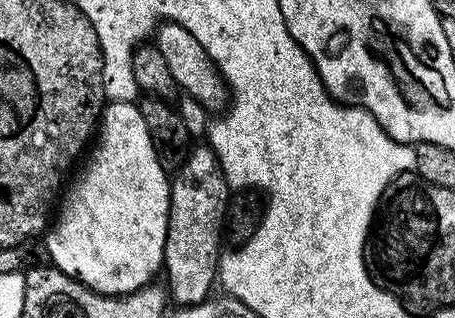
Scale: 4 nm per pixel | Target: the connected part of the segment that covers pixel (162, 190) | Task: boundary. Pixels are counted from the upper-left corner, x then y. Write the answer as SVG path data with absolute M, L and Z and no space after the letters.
M109 103L105 107L98 125L98 139L95 144L87 153L88 161L87 156L83 161L85 164L80 177L73 182L69 192L67 189L63 193L58 215L47 229L48 256L59 272L76 277L86 287L106 296L124 296L127 292L136 292L151 285L152 275L161 271L168 229L170 176L165 165L160 163L160 156L150 138L150 130L146 130L146 118L142 118L135 103Z

